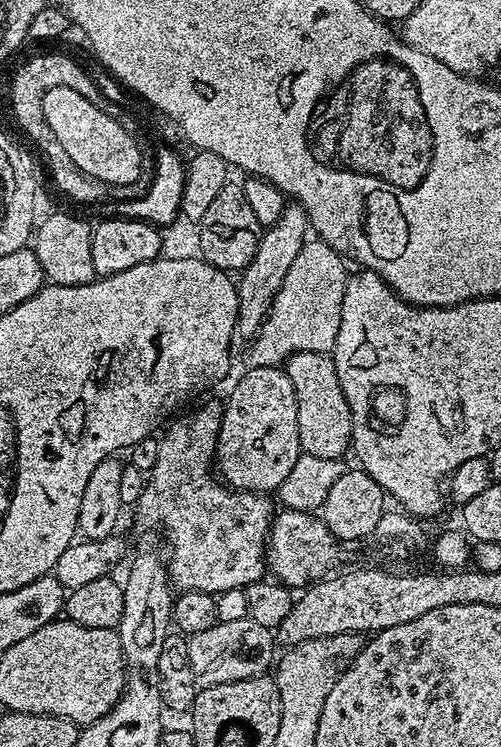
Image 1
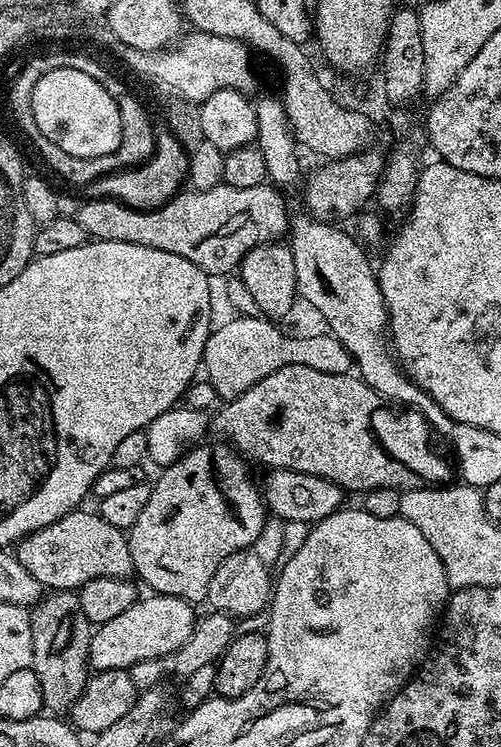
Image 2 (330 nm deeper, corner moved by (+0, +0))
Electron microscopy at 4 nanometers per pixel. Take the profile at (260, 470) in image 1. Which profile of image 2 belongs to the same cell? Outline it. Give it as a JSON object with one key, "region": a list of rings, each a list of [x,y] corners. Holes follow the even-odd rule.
{"region":[[[204,446],[193,448],[187,455],[181,457],[180,460],[172,465],[165,467],[161,471],[160,477],[154,480],[152,489],[150,490],[150,499],[146,501],[146,506],[142,510],[142,514],[138,514],[138,522],[134,522],[134,526],[127,529],[128,545],[130,546],[130,554],[132,555],[132,571],[138,577],[139,583],[145,584],[145,589],[151,590],[153,593],[162,596],[173,596],[174,598],[182,598],[189,602],[203,601],[208,595],[208,587],[210,586],[210,578],[214,578],[214,570],[218,570],[218,566],[222,562],[226,562],[226,558],[230,558],[230,554],[242,552],[253,547],[252,544],[264,532],[264,516],[266,517],[266,505],[261,489],[247,476],[244,472],[224,472],[224,468],[220,464],[216,464],[216,460],[210,453],[204,449]]]}

